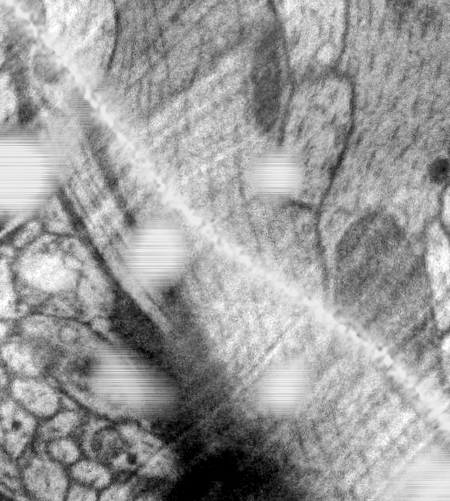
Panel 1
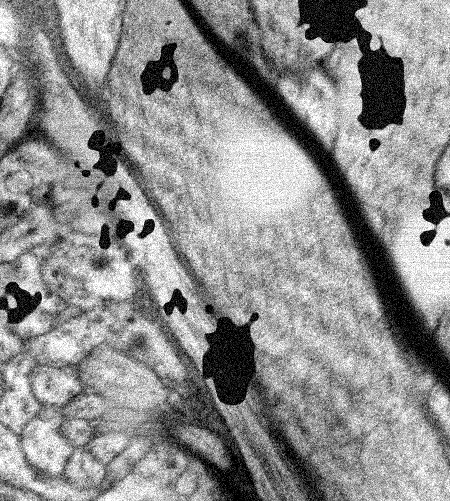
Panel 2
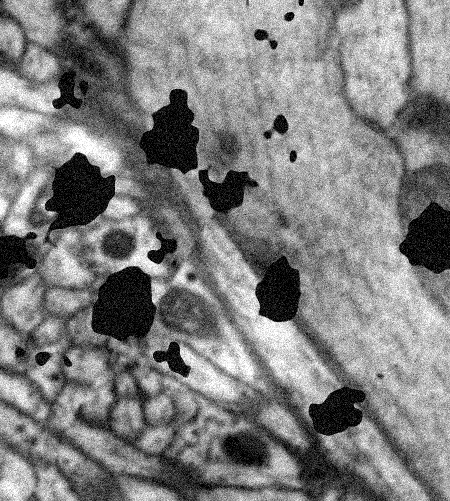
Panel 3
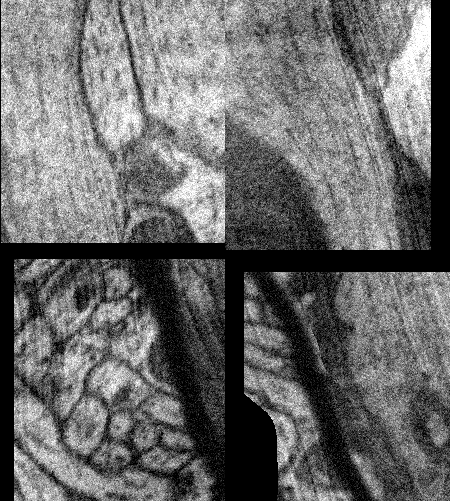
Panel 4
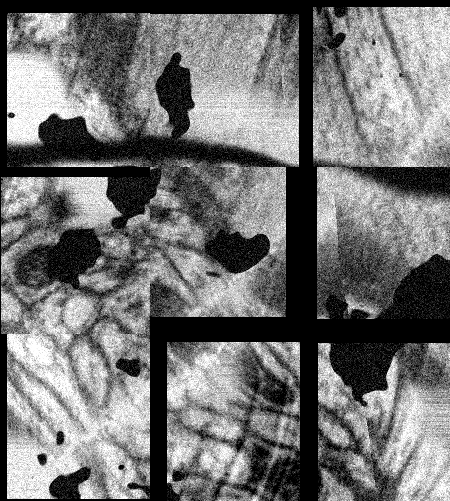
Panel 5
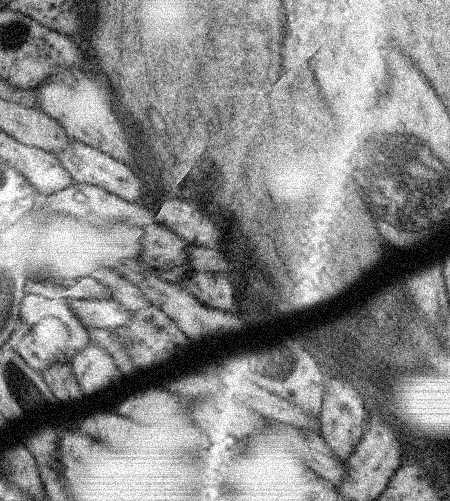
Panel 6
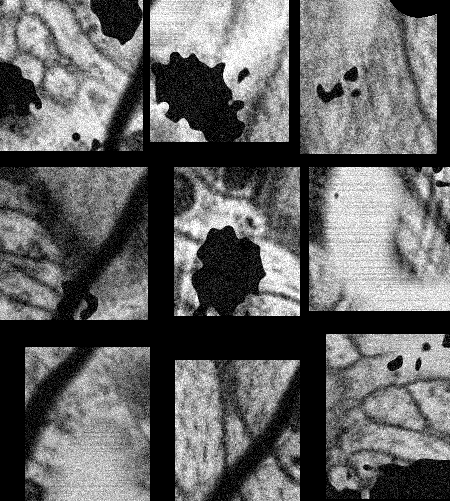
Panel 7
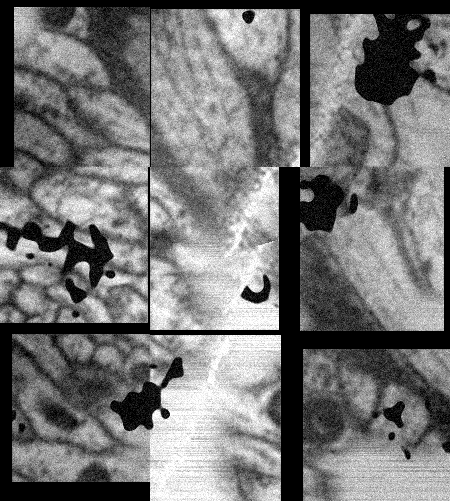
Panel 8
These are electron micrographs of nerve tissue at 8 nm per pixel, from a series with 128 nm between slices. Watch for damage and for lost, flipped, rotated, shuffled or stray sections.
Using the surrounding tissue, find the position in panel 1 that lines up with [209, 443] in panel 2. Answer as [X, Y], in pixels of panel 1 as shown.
[212, 474]

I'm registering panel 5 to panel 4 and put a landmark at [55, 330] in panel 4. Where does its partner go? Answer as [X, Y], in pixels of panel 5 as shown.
[15, 303]

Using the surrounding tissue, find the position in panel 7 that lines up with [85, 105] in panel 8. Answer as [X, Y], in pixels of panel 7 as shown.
[272, 264]

